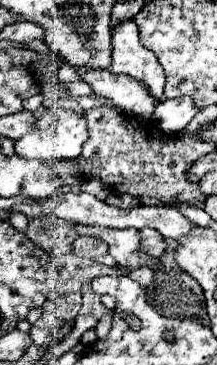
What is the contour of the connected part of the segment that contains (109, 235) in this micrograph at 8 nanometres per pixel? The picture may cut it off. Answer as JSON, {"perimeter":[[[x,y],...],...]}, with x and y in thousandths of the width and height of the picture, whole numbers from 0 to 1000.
{"perimeter":[[[346,614],[346,630],[373,647],[438,647],[502,668],[502,696],[530,707],[530,718],[585,740],[622,734],[696,734],[724,745],[733,712],[696,707],[650,690],[650,641],[622,625],[530,630],[530,625],[456,625],[456,619],[401,619],[401,614]]]}

